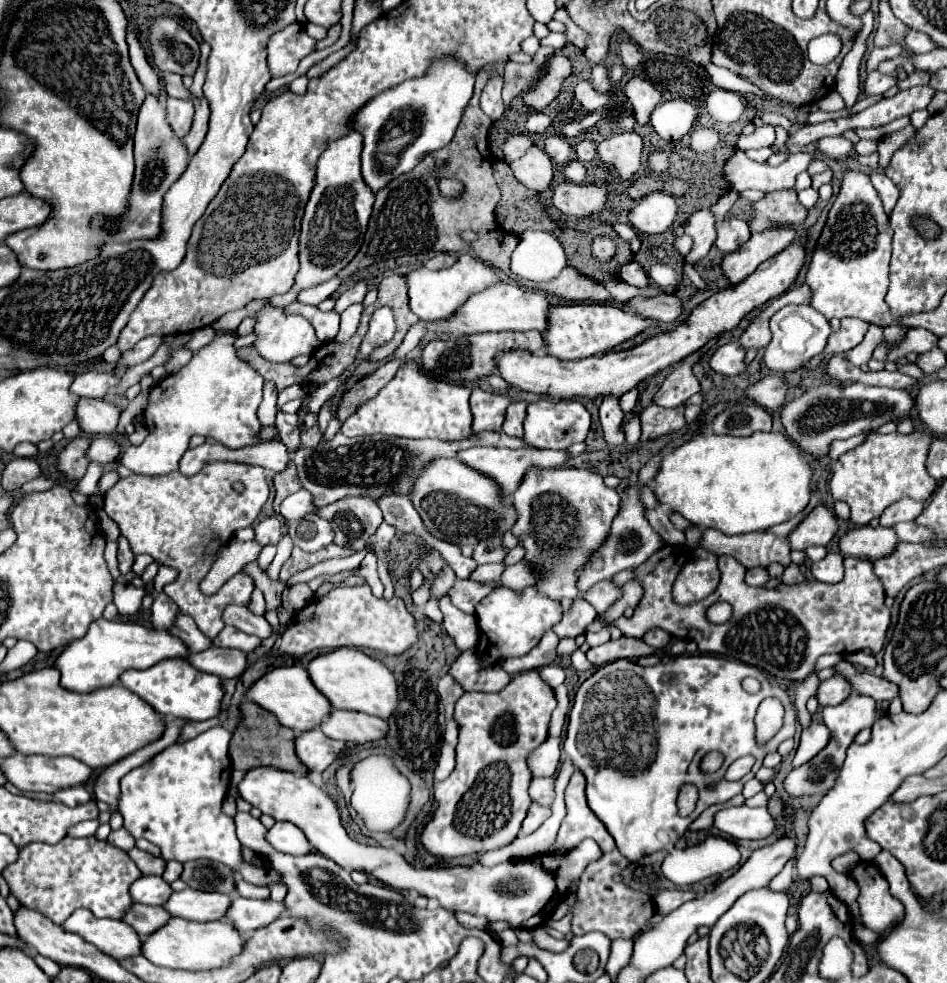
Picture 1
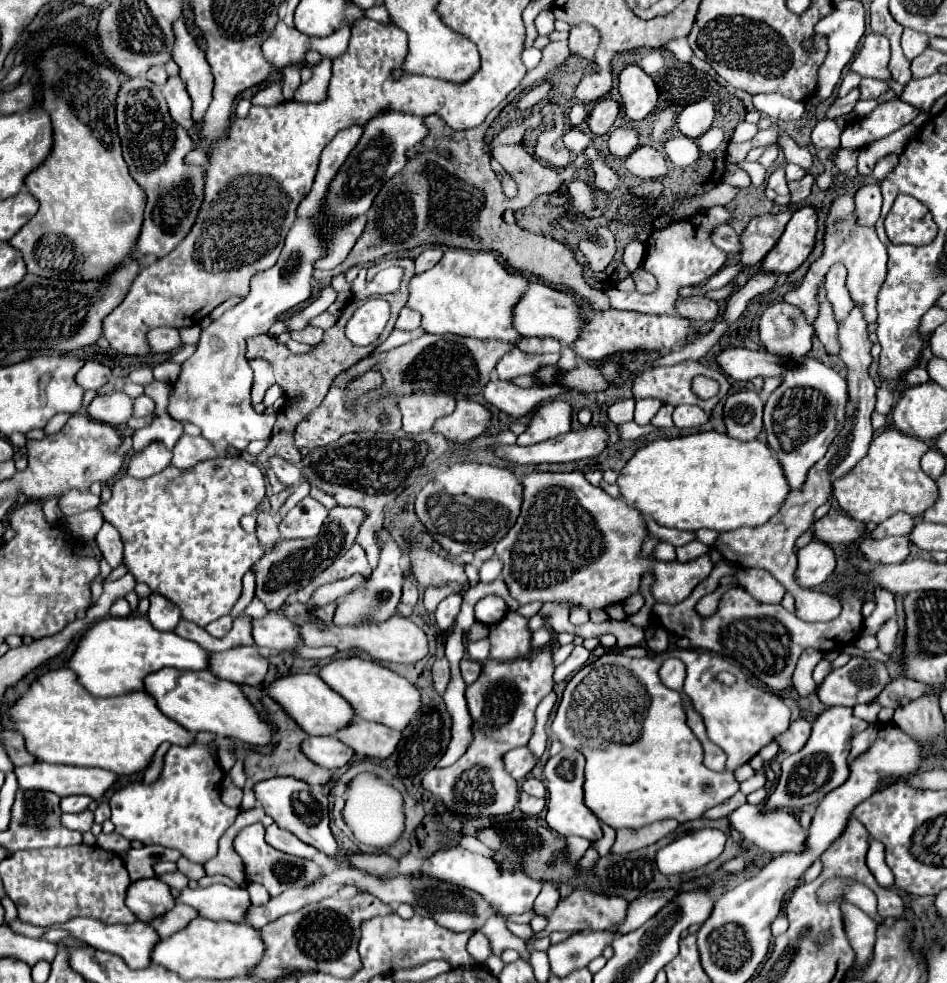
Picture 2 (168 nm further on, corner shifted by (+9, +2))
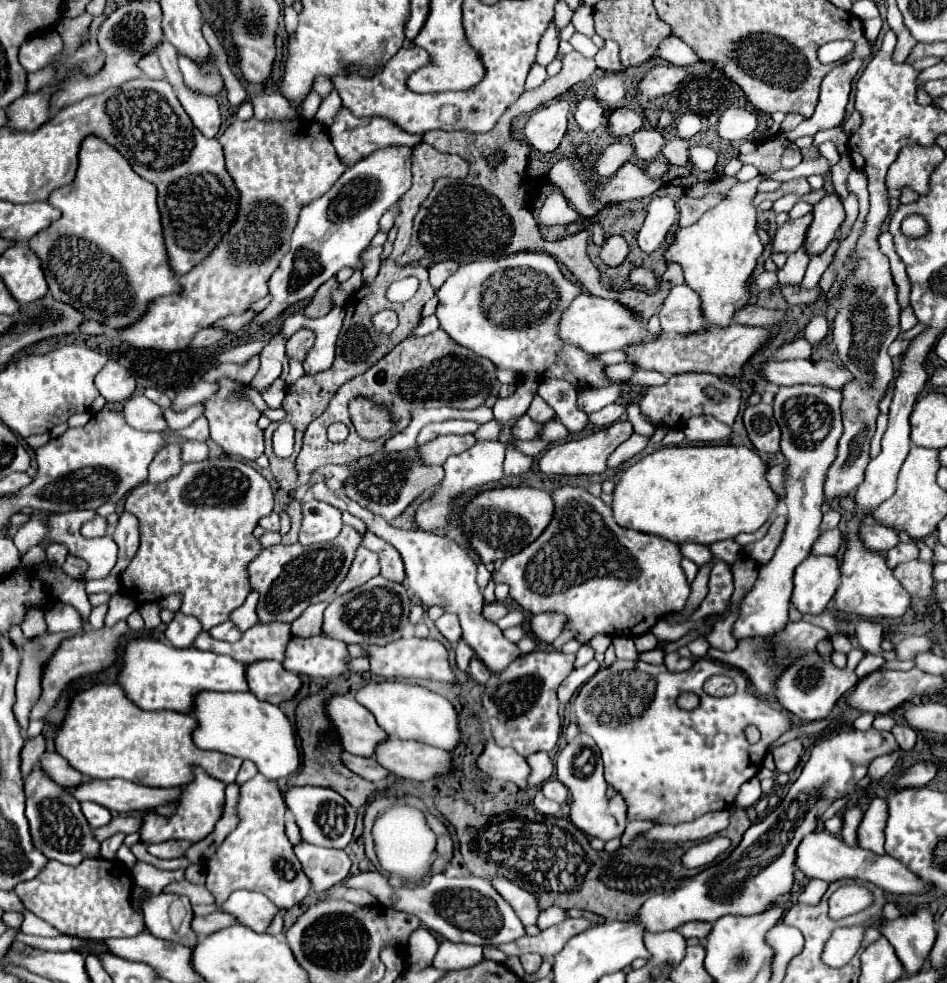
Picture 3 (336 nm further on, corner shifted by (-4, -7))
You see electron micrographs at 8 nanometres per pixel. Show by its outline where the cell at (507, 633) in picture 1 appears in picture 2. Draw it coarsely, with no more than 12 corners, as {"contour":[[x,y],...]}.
{"contour":[[500,596],[476,604],[476,620],[486,626],[500,622],[508,606]]}

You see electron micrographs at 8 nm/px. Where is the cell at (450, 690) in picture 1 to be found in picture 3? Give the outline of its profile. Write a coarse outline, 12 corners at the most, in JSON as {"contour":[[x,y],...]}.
{"contour":[[461,639],[455,647],[457,669],[467,671],[473,649]]}

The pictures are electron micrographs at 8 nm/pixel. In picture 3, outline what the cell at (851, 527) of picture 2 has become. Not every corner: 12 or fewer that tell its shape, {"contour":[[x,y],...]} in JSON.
{"contour":[[861,525],[859,539],[869,551],[887,551],[899,543],[893,529]]}

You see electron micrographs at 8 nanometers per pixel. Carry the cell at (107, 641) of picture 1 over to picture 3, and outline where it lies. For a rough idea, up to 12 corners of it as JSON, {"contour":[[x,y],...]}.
{"contour":[[155,637],[125,645],[117,685],[145,711],[247,691],[245,665]]}

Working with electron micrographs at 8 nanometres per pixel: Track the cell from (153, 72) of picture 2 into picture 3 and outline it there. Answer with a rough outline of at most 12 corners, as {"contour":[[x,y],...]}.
{"contour":[[157,55],[141,59],[141,71],[149,79],[165,79]]}

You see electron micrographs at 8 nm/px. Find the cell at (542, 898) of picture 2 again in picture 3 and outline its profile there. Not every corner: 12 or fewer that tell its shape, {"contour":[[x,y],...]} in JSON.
{"contour":[[561,907],[541,911],[537,927],[547,929],[565,919]]}

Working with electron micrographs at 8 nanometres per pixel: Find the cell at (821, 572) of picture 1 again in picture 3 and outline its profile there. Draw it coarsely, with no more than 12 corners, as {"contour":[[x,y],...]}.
{"contour":[[833,555],[795,569],[791,603],[821,613],[841,583]]}

